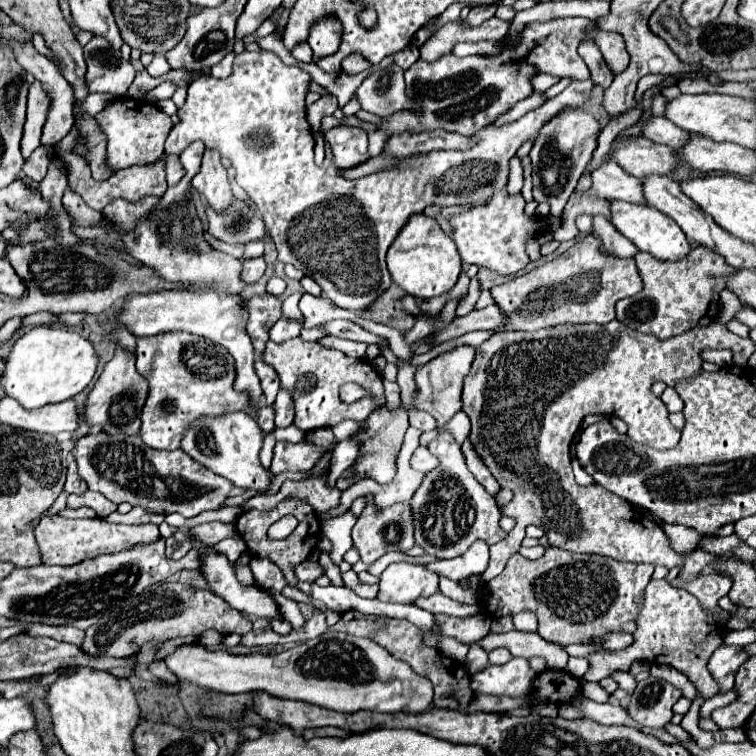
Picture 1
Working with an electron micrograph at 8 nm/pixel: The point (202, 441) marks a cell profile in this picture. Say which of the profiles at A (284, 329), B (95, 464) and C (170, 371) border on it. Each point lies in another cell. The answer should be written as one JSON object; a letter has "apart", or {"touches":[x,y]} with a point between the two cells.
{"A":"apart","B":{"touches":[206,467]},"C":{"touches":[211,417]}}

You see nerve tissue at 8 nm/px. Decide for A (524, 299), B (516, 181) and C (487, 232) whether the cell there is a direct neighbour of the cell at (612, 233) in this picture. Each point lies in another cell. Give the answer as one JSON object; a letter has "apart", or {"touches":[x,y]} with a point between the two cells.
{"A":{"touches":[620,256]},"B":"apart","C":"apart"}

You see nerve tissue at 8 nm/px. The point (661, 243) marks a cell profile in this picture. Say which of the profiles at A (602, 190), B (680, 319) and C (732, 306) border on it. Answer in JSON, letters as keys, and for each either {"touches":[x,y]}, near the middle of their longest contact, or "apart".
{"A":{"touches":[629,202]},"B":{"touches":[663,259]},"C":"apart"}

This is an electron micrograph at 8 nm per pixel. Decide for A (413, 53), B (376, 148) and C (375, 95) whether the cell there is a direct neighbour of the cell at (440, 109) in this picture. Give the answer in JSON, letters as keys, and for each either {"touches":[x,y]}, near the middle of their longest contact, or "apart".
{"A":{"touches":[412,64]},"B":{"touches":[384,131]},"C":{"touches":[410,97]}}

